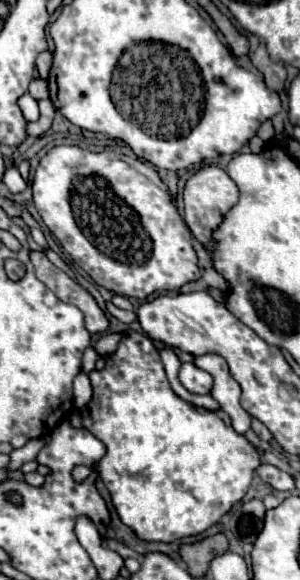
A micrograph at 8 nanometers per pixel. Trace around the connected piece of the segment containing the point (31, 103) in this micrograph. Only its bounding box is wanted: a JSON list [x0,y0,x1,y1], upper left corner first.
[18,94,38,122]

